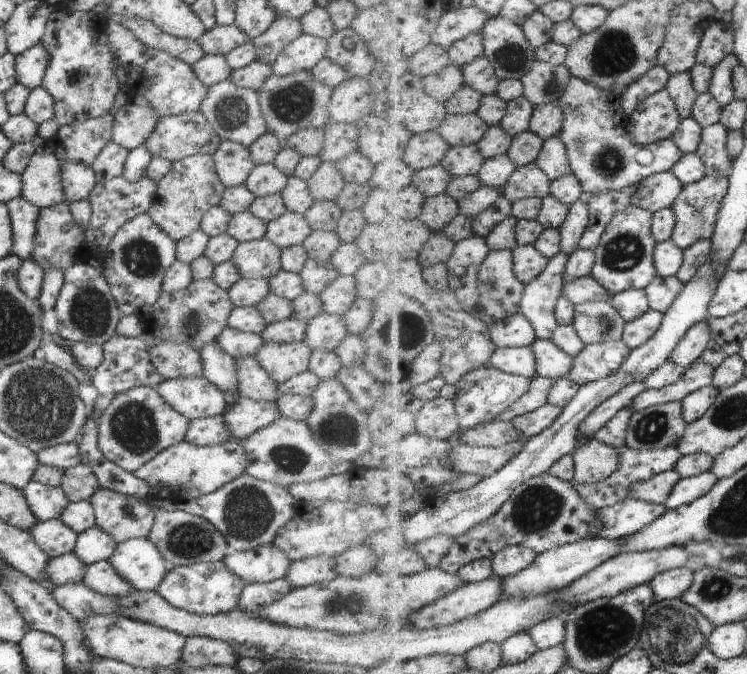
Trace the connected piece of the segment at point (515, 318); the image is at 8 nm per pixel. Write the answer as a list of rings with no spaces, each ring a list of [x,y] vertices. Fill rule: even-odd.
[[[521,311],[504,320],[496,320],[489,327],[491,339],[498,348],[529,347],[539,339],[532,321]]]

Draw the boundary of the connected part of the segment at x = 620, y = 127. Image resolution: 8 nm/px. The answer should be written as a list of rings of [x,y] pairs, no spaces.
[[[580,77],[572,78],[558,106],[563,106],[567,115],[561,137],[566,143],[573,173],[586,193],[604,194],[638,185],[652,175],[672,171],[685,155],[674,138],[648,146],[634,144],[628,128],[630,120],[623,110],[621,97]]]

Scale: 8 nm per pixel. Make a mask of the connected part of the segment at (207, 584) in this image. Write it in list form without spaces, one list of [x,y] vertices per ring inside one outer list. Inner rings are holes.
[[[223,561],[197,562],[181,567],[171,566],[156,592],[176,608],[188,610],[192,614],[215,615],[238,608],[238,602],[245,580],[232,574]]]

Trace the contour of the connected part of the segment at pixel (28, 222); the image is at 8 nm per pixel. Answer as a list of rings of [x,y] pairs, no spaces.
[[[18,196],[6,203],[10,213],[12,230],[14,231],[14,248],[12,255],[19,256],[23,261],[32,259],[35,246],[36,222],[39,218],[39,208]]]

